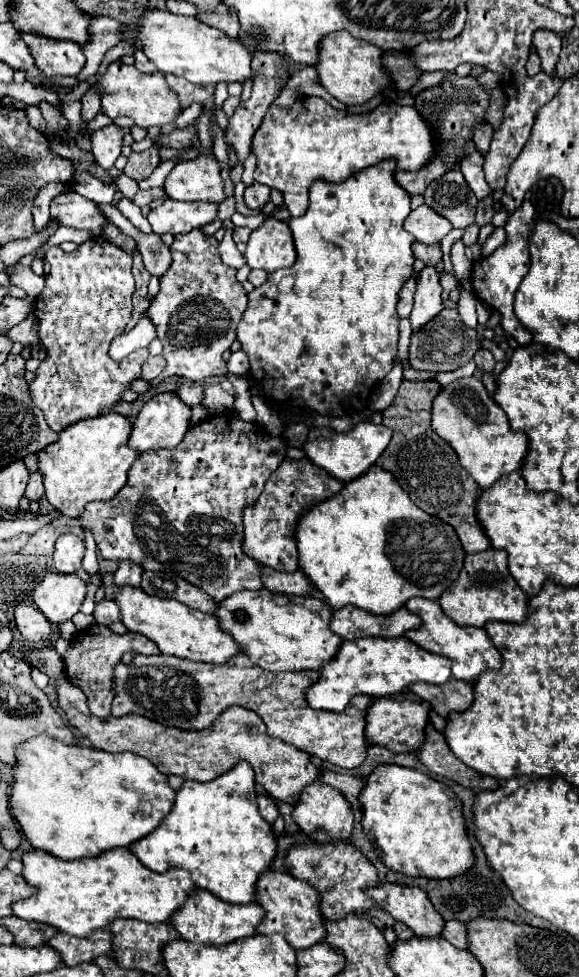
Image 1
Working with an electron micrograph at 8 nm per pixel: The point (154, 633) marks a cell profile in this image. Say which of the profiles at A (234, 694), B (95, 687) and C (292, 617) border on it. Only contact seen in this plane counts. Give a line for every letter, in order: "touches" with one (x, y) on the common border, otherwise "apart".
A: touches (201, 661)
B: touches (148, 637)
C: touches (229, 633)

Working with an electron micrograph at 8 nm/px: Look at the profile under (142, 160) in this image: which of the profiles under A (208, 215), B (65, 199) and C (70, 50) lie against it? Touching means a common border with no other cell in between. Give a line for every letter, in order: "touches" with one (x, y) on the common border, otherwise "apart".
A: apart
B: apart
C: apart

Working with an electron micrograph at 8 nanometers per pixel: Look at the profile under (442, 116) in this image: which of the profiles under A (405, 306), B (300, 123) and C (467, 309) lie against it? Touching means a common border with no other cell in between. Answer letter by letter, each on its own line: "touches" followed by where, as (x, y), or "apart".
A: apart
B: touches (435, 138)
C: apart

